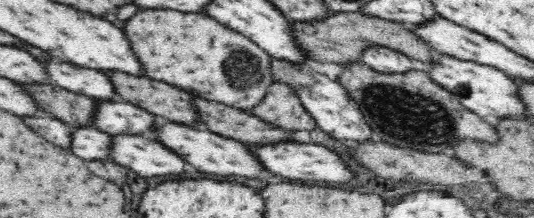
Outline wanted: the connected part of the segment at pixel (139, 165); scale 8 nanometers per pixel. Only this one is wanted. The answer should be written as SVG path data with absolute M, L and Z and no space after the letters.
M114 135L114 158L118 164L132 168L142 178L152 176L180 176L186 172L188 162L166 148L158 140L148 140L142 136Z

